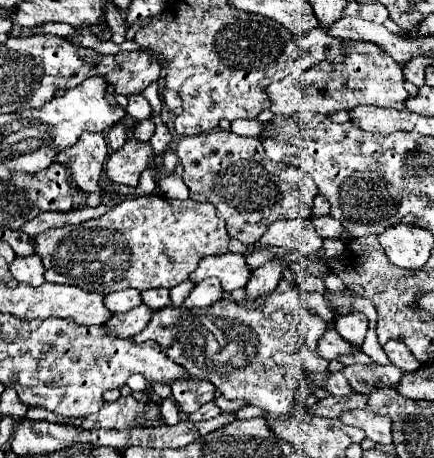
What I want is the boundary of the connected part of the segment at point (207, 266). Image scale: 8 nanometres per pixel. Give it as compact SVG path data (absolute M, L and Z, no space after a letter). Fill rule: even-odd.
M225 253L221 257L205 257L189 275L193 283L199 283L207 277L217 277L223 285L223 291L231 293L233 289L245 287L245 283L251 277L251 269L245 263L245 255L235 255L235 253Z

